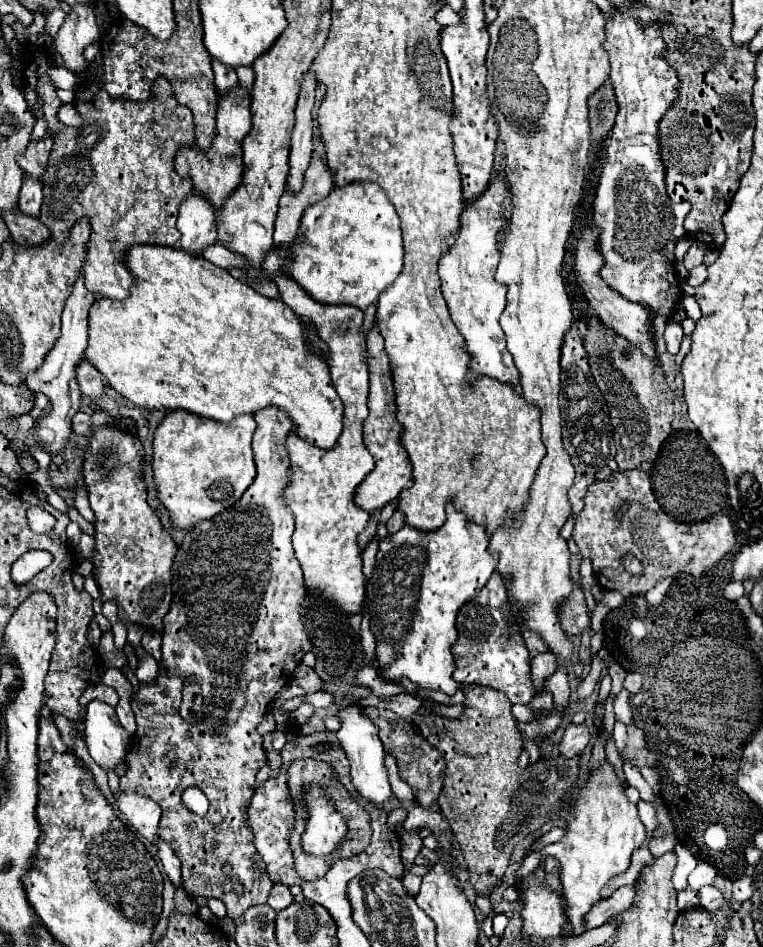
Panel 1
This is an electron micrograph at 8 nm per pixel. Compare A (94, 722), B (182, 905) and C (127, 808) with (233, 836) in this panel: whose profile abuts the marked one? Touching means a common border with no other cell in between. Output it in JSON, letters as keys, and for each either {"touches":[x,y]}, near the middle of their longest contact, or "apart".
{"A":{"touches":[129,747]},"B":{"touches":[187,892]},"C":{"touches":[153,801]}}

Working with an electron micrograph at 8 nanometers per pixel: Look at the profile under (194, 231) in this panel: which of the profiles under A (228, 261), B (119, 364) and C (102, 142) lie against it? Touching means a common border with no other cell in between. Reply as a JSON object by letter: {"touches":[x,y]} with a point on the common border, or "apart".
{"A":{"touches":[206,247]},"B":{"touches":[187,252]},"C":{"touches":[177,216]}}

